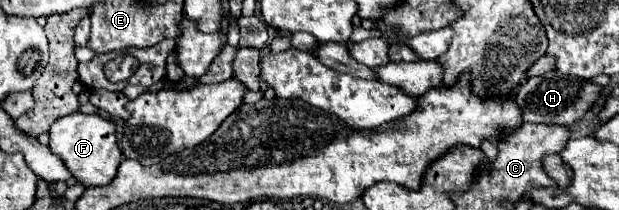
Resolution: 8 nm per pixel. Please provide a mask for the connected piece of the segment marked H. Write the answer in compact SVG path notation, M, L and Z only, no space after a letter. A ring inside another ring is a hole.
M548 72L544 76L530 76L518 88L514 100L522 108L522 122L536 122L536 124L556 124L568 126L584 116L584 112L592 106L592 102L600 94L600 86L580 80L576 76L566 76L560 72Z

